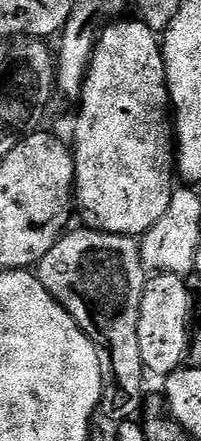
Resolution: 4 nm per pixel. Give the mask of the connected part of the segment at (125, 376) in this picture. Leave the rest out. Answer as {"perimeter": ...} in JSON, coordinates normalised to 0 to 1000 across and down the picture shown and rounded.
{"perimeter":[[[413,512],[383,517],[383,526],[323,524],[294,549],[249,567],[249,576],[209,585],[209,594],[179,601],[169,615],[209,649],[229,649],[244,667],[338,705],[348,721],[368,721],[368,730],[458,769],[498,798],[498,828],[517,841],[507,934],[547,950],[577,952],[572,957],[637,957],[672,946],[657,943],[672,934],[682,941],[701,932],[726,907],[726,837],[706,821],[706,794],[687,794],[687,712],[726,642],[716,587],[697,583],[692,551],[662,537],[493,526]]]}

